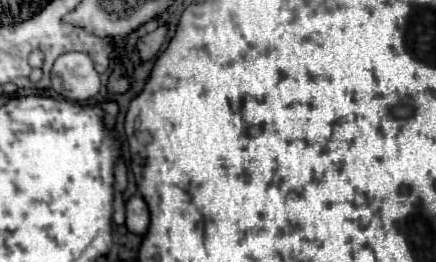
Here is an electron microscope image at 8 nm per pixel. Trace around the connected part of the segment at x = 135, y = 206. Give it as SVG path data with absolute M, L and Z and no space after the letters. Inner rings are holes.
M134 195L126 203L126 227L136 235L144 235L148 225L150 225L150 213L146 201L140 195Z

